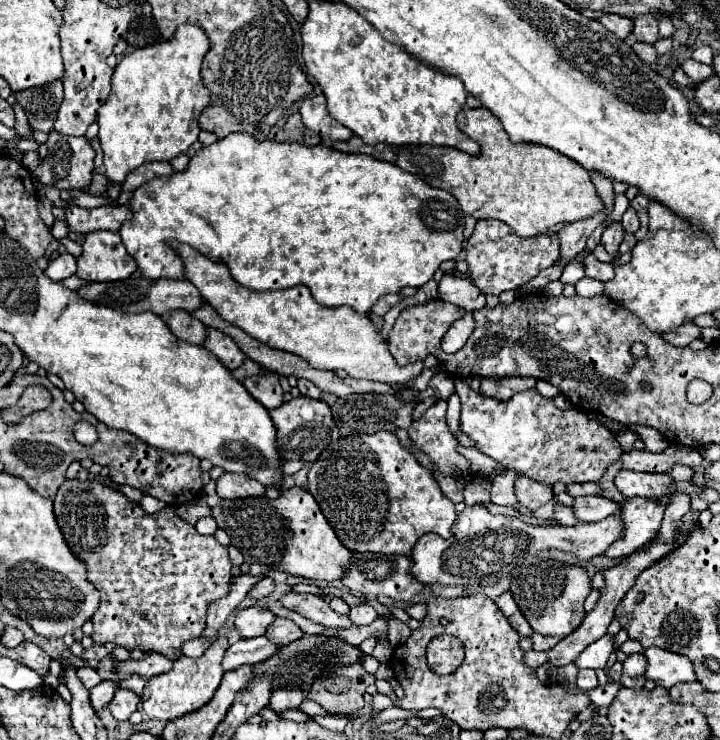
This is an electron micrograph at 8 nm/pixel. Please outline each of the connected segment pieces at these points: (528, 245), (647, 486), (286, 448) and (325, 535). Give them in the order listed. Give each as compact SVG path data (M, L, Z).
M479 220L473 236L465 244L465 260L469 264L469 278L483 294L499 296L505 290L517 290L535 278L541 270L555 264L559 258L557 236L521 238L505 222Z
M623 470L615 476L615 486L625 496L625 500L635 496L649 498L649 500L663 500L663 496L667 496L669 492L667 502L671 502L675 496L671 488L673 482L675 480L669 474L643 474L643 472L631 472L631 470Z
M297 396L291 402L285 402L279 408L271 410L271 420L275 422L277 446L285 460L315 462L317 456L323 452L323 448L327 448L327 444L339 438L339 428L333 422L329 404L317 398Z
M303 488L283 490L279 498L269 500L265 496L245 498L233 502L221 502L213 508L217 526L223 528L231 544L241 550L245 562L251 566L251 574L259 576L271 570L289 572L315 580L337 580L347 574L355 552L339 544L333 528L327 524L315 498Z

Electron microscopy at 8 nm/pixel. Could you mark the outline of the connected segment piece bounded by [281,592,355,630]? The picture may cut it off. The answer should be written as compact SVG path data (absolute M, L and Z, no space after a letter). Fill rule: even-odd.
M289 592L283 596L283 606L309 618L315 624L321 624L325 628L351 628L355 624L351 624L349 616L339 616L335 610L329 608L329 604L325 602L325 598L317 596L317 594L295 594Z

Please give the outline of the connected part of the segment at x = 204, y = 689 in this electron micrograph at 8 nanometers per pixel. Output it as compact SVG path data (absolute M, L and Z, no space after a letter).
M219 636L203 656L199 658L187 658L187 656L181 656L179 660L175 660L173 668L165 674L159 674L159 676L153 676L149 678L143 694L141 694L141 706L145 710L145 714L149 718L155 718L155 720L163 720L163 722L169 722L169 720L177 720L189 712L195 712L199 708L203 708L215 694L215 690L219 688L221 684L221 678L223 678L223 666L221 666L221 660L223 660L223 654L227 650L227 638L225 636Z

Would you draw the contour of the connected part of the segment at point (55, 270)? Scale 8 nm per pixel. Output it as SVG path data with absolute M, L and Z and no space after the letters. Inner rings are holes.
M63 252L59 254L55 260L49 262L45 274L53 280L53 282L59 282L63 278L69 278L75 274L75 258L69 254L69 252Z

